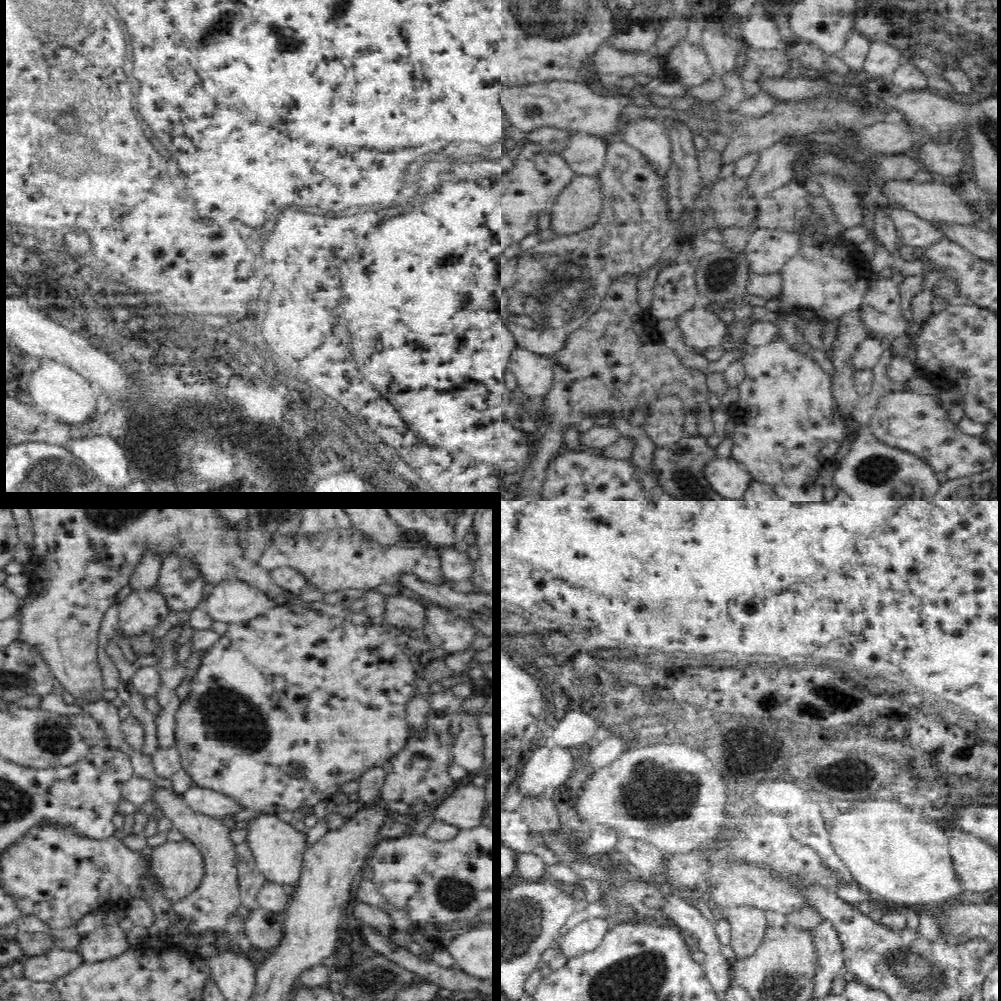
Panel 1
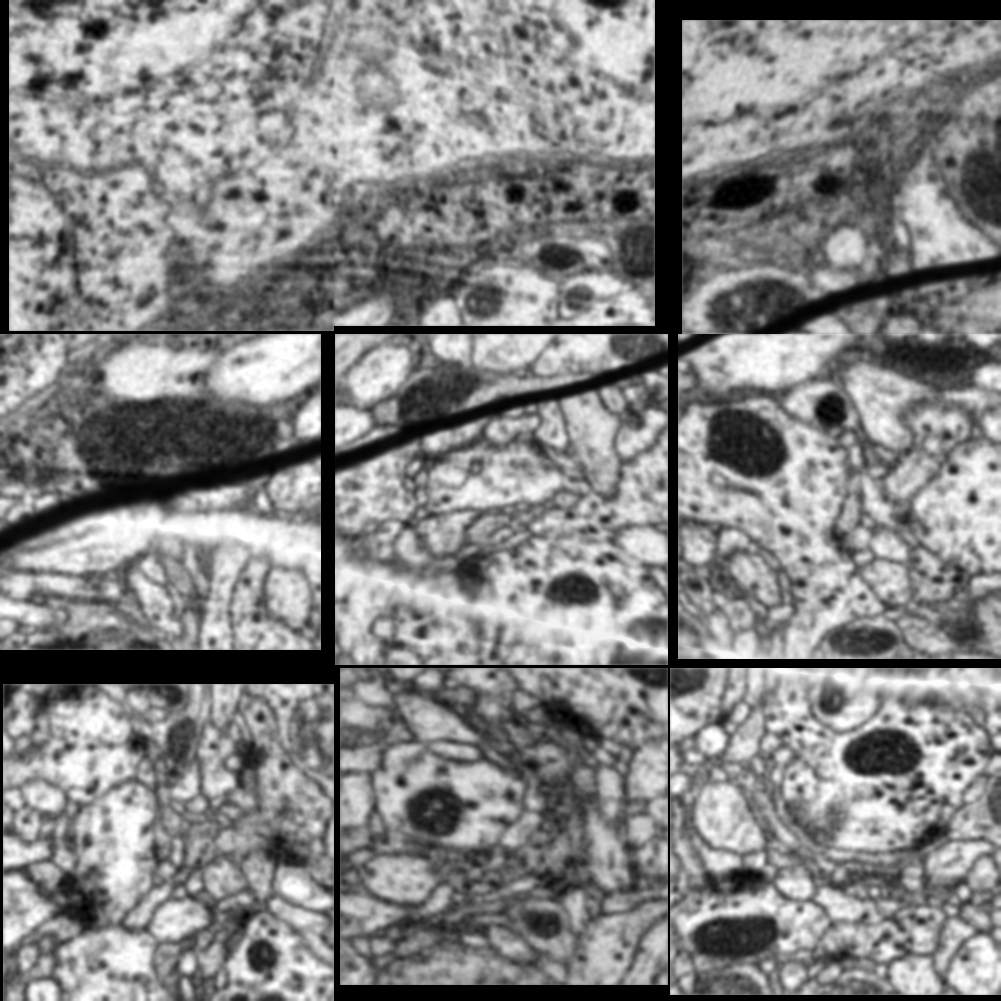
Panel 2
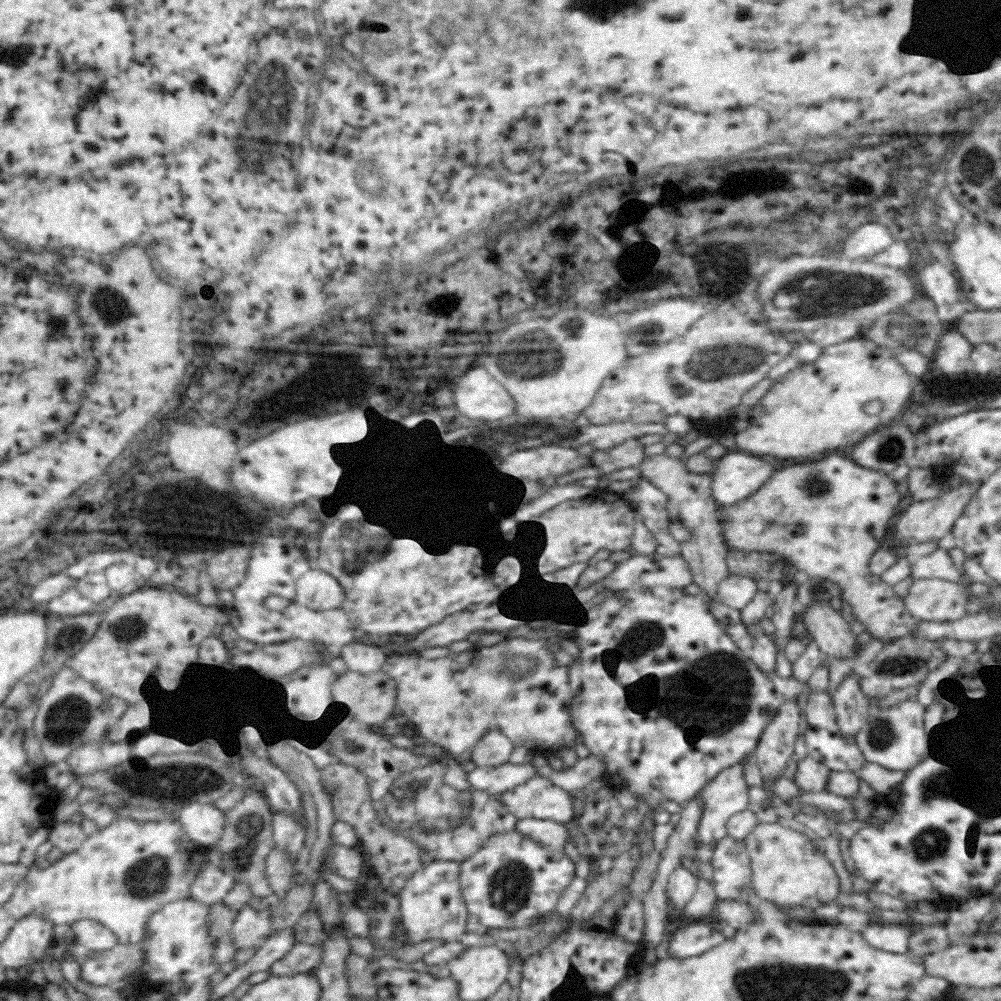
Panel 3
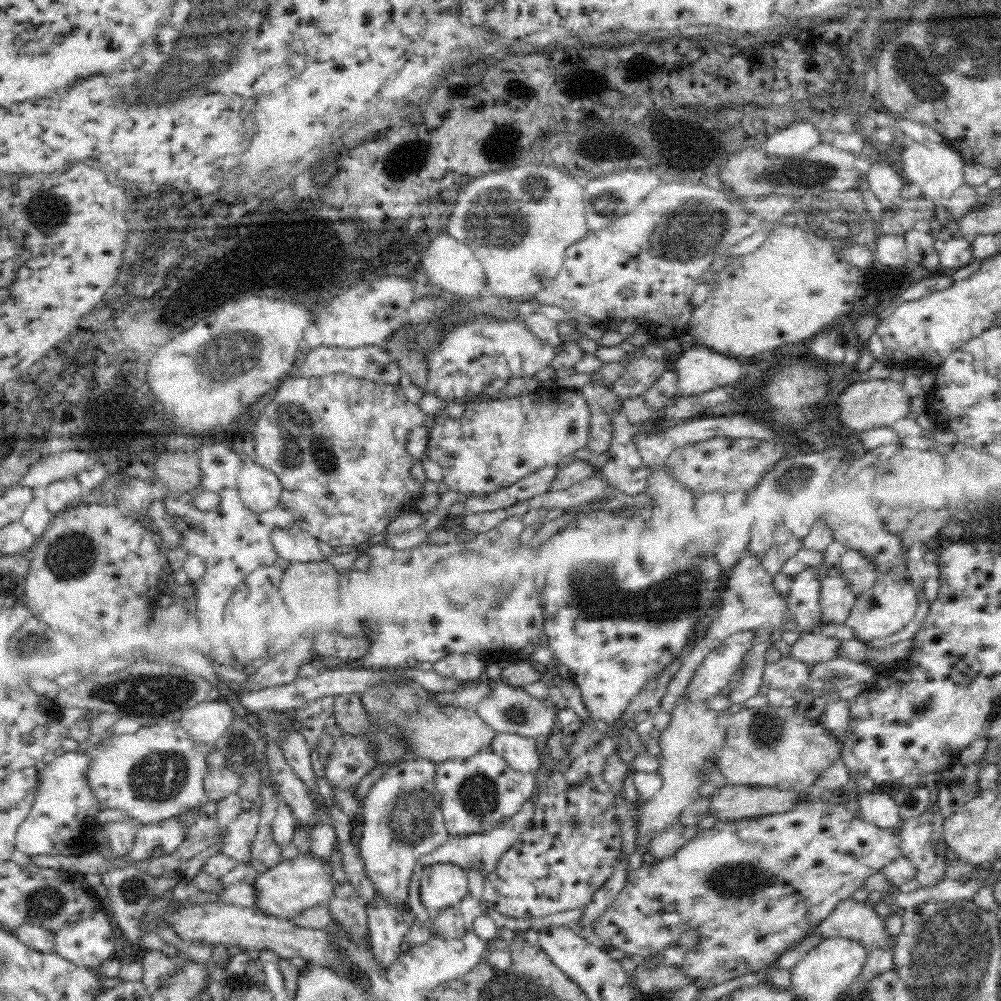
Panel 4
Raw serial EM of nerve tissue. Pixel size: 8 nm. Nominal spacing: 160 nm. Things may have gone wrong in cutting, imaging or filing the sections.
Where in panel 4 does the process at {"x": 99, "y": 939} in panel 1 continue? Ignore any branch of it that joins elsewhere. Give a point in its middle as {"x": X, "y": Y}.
{"x": 880, "y": 810}

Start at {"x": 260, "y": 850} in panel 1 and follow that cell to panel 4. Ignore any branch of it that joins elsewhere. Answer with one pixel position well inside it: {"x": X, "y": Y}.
{"x": 710, "y": 681}

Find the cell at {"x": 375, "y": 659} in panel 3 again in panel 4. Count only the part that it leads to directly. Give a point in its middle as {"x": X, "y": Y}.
{"x": 297, "y": 546}

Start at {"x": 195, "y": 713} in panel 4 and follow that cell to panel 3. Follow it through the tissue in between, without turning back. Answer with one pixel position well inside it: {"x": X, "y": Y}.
{"x": 205, "y": 826}

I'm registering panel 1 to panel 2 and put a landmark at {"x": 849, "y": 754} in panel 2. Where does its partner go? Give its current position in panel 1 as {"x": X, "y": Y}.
{"x": 34, "y": 796}

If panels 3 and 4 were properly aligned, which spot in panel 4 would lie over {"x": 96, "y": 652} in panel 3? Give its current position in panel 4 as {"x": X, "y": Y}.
{"x": 48, "y": 595}

